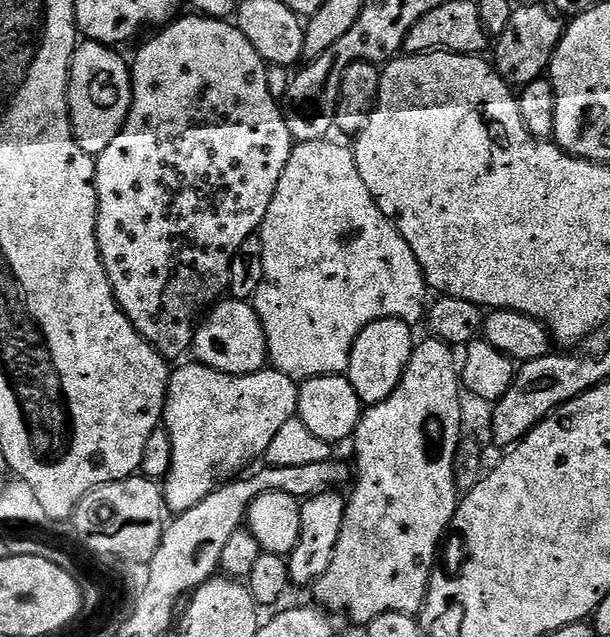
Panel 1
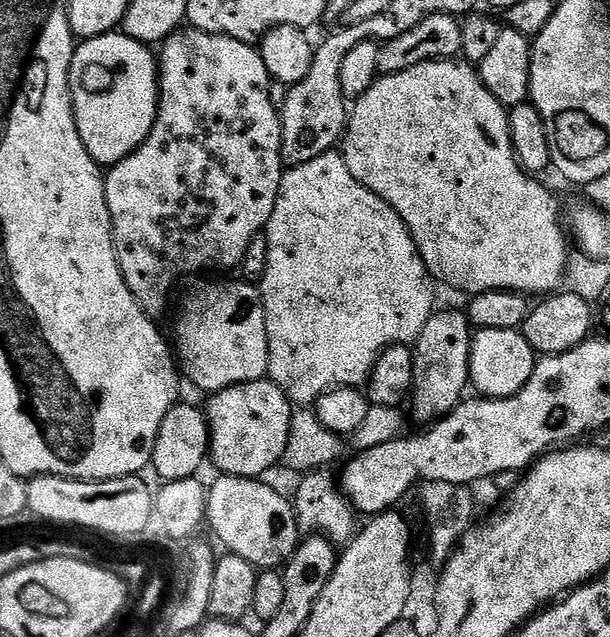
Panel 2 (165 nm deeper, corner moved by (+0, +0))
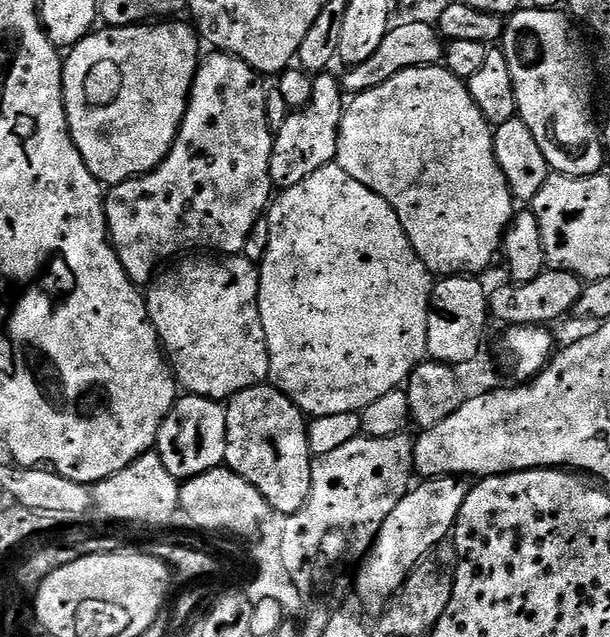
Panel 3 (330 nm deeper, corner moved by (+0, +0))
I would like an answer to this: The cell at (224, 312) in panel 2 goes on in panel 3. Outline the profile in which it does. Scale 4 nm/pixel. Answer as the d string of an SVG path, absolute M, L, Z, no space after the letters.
M243 254L208 258L212 260L192 259L196 258L185 259L188 260L185 264L169 272L161 271L153 279L146 292L148 317L152 319L177 385L185 393L224 402L242 390L263 385L268 380L266 330L262 330L258 310L260 269Z

